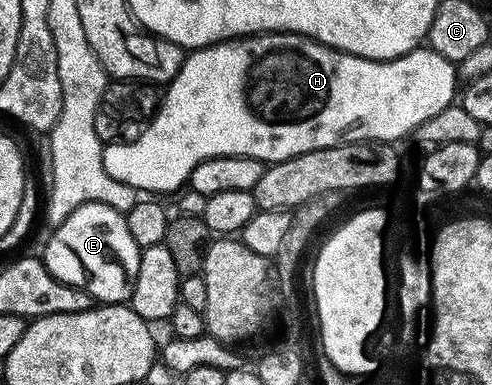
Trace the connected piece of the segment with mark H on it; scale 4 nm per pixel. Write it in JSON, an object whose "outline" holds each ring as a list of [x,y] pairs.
{"outline":[[[272,31],[269,33],[259,33],[257,35],[243,35],[241,39],[226,39],[222,43],[213,43],[211,47],[199,47],[191,50],[189,54],[183,58],[182,68],[180,73],[176,73],[176,77],[165,88],[164,94],[160,99],[160,106],[158,112],[154,115],[154,118],[149,120],[148,125],[141,128],[142,136],[139,139],[134,139],[131,143],[122,143],[123,141],[115,141],[113,143],[105,144],[102,148],[102,164],[104,169],[111,177],[116,181],[120,181],[124,185],[134,187],[139,193],[158,193],[154,191],[174,191],[187,186],[192,169],[196,169],[196,165],[200,165],[200,161],[208,161],[212,157],[224,157],[225,155],[243,155],[244,157],[252,157],[253,159],[259,159],[262,163],[267,165],[272,163],[279,163],[285,159],[291,159],[296,157],[300,153],[312,153],[313,151],[319,151],[320,149],[328,149],[329,147],[339,147],[340,144],[347,141],[352,143],[361,143],[363,141],[398,141],[394,139],[402,139],[409,136],[420,125],[424,125],[424,121],[428,121],[428,117],[436,117],[436,113],[440,113],[446,107],[451,106],[456,99],[456,91],[454,95],[454,79],[456,80],[456,67],[455,64],[449,63],[444,57],[440,57],[435,51],[431,51],[429,46],[419,45],[414,48],[413,51],[409,51],[407,55],[402,55],[398,59],[365,59],[359,55],[349,55],[347,51],[337,51],[334,47],[325,47],[324,44],[318,43],[315,39],[308,39],[304,35],[291,35],[288,31]]]}

